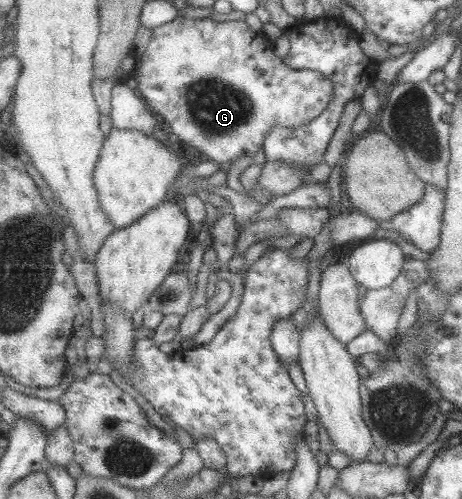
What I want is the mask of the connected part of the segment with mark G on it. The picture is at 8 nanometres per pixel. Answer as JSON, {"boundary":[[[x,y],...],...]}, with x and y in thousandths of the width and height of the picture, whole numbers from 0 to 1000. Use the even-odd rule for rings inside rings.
{"boundary":[[[381,34],[327,58],[320,90],[299,110],[301,132],[286,154],[325,220],[355,242],[372,281],[411,291],[489,339],[506,319],[537,311],[543,317],[567,295],[574,271],[591,255],[645,255],[701,226],[719,194],[719,166],[688,142],[623,134],[613,116],[593,110],[587,80],[567,62],[548,62],[515,42],[457,38],[398,38]]]}

